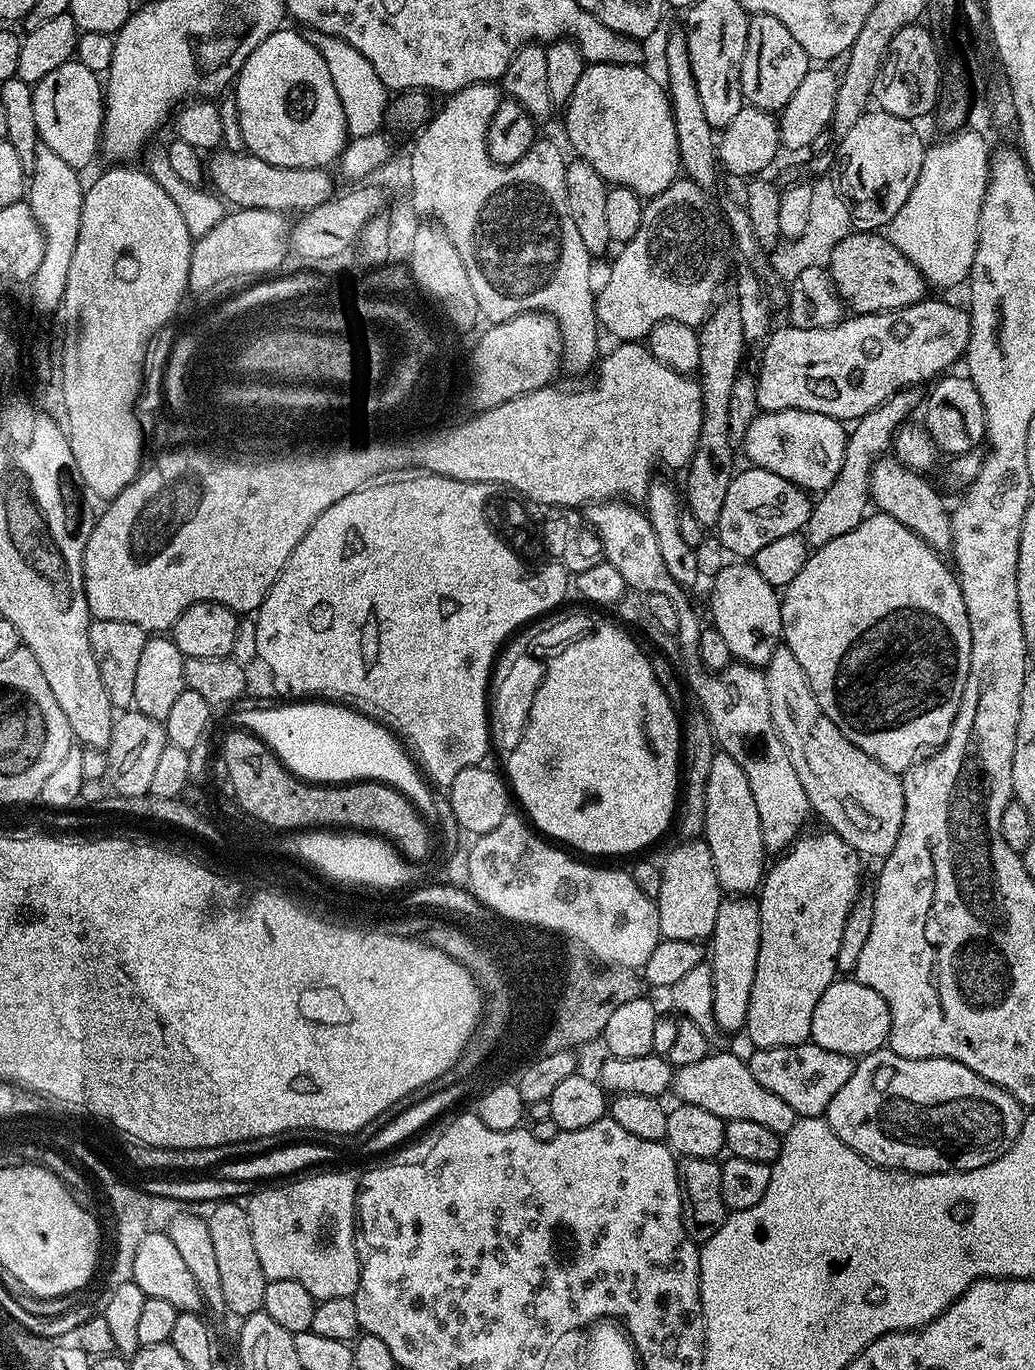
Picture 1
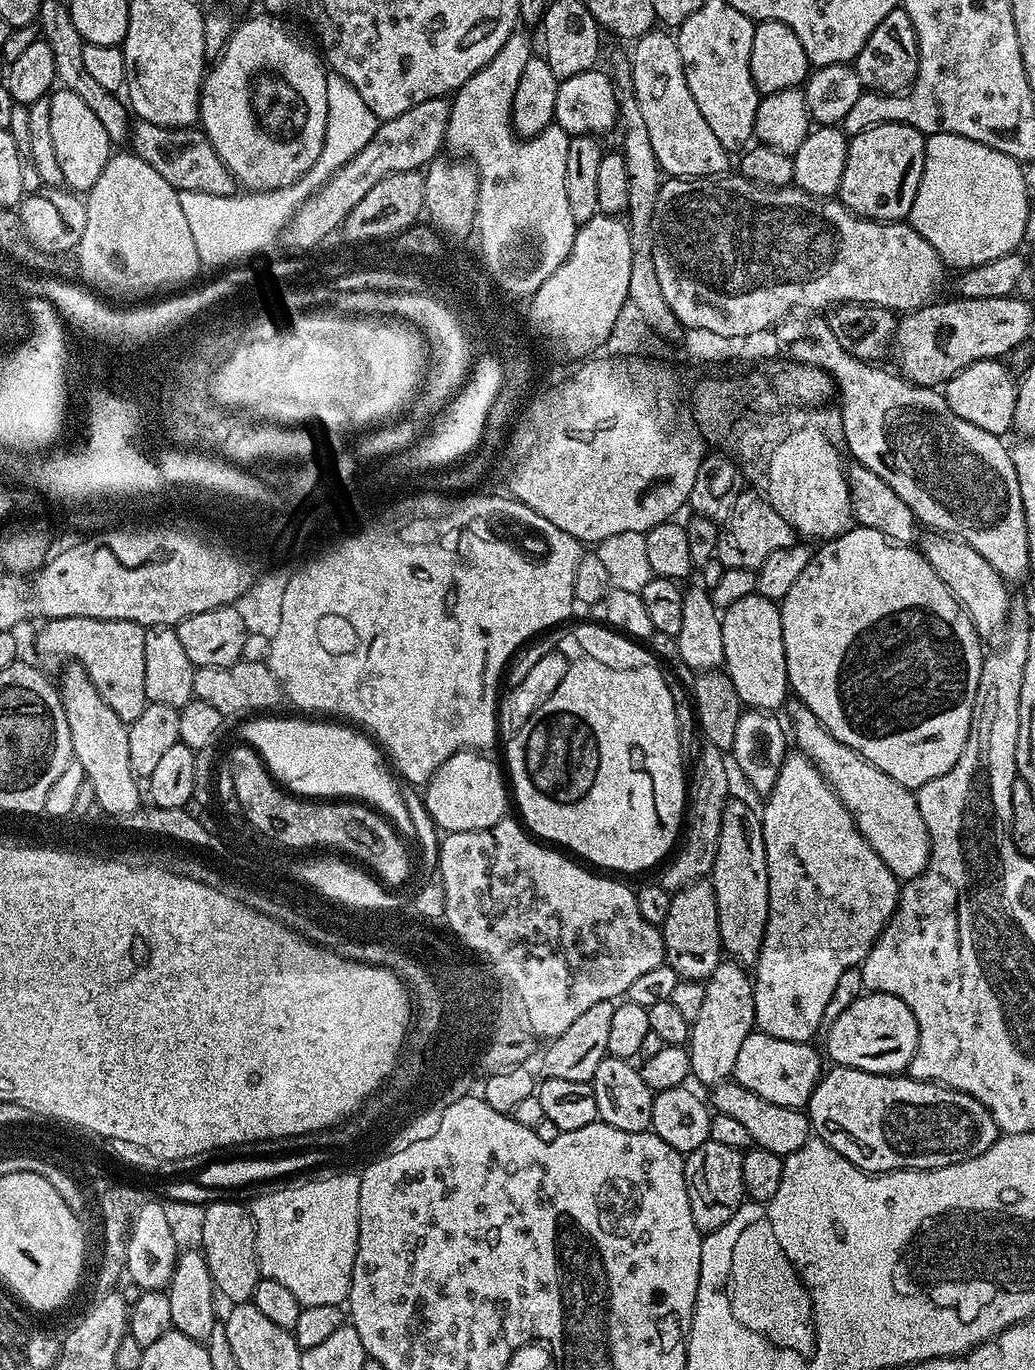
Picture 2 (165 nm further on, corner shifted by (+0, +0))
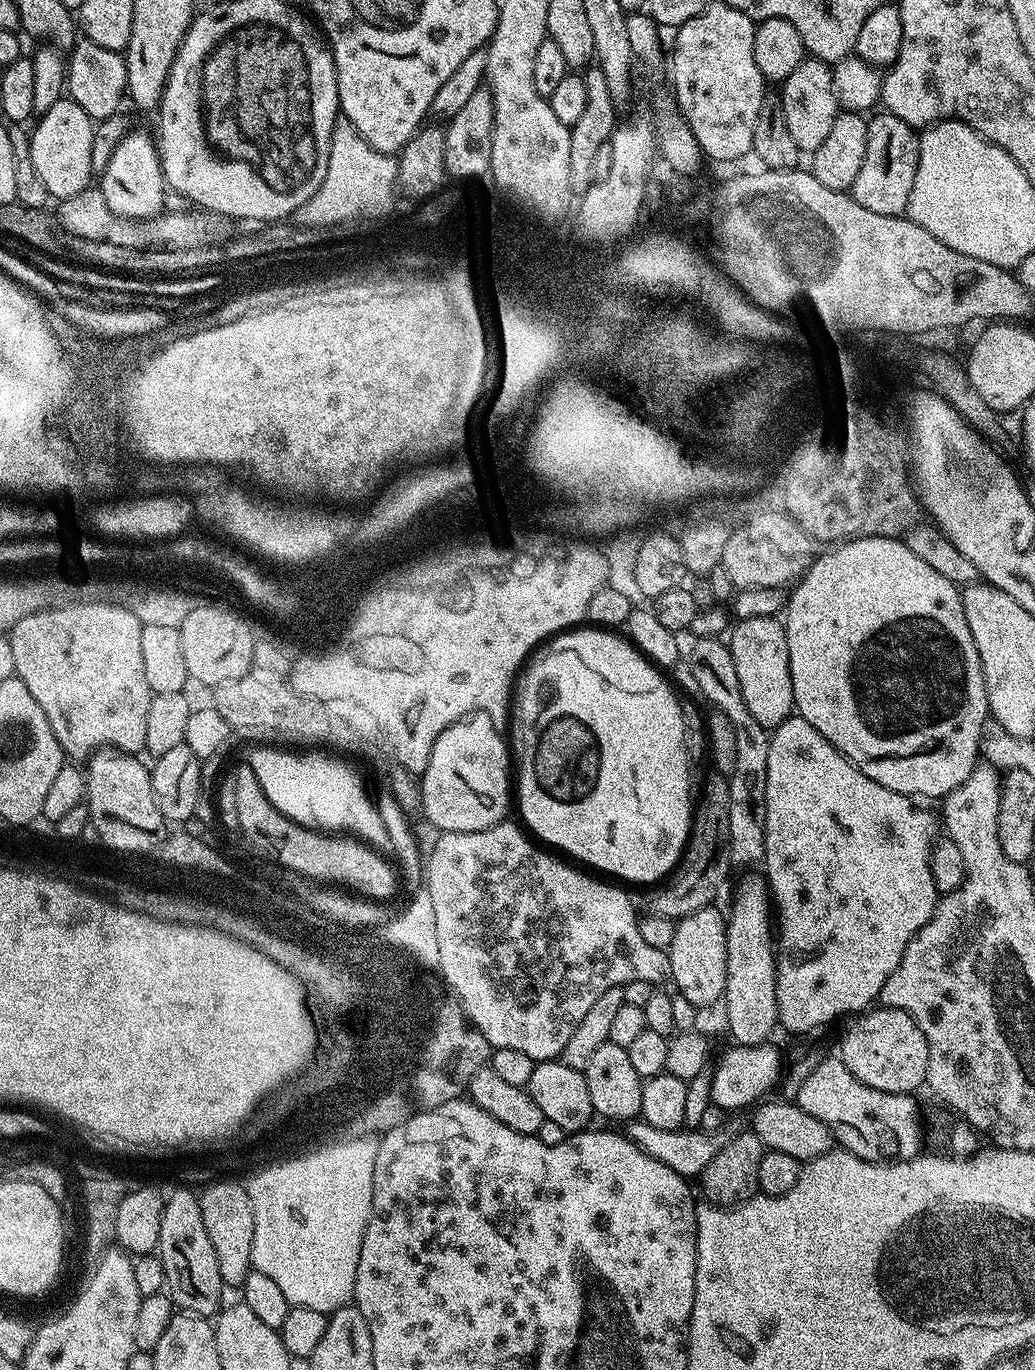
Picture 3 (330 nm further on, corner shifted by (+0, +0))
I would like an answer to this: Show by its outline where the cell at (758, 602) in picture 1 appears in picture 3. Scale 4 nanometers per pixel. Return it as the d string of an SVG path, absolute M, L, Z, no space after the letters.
M775 616L766 618L746 618L739 621L731 629L732 640L730 647L734 658L734 670L738 670L738 686L742 686L742 698L746 698L746 707L762 727L774 730L783 720L793 715L792 679L790 678L790 654L788 653L788 639L784 633L784 625Z

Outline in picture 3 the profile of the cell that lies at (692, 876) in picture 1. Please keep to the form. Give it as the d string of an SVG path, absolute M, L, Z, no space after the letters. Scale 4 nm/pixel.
M709 906L702 910L694 910L686 918L676 921L674 930L674 942L670 942L668 947L668 957L670 958L670 970L672 971L671 983L676 983L675 991L686 998L698 1010L704 1010L711 1004L721 1003L724 991L726 990L726 916L723 911L719 912L719 907Z

